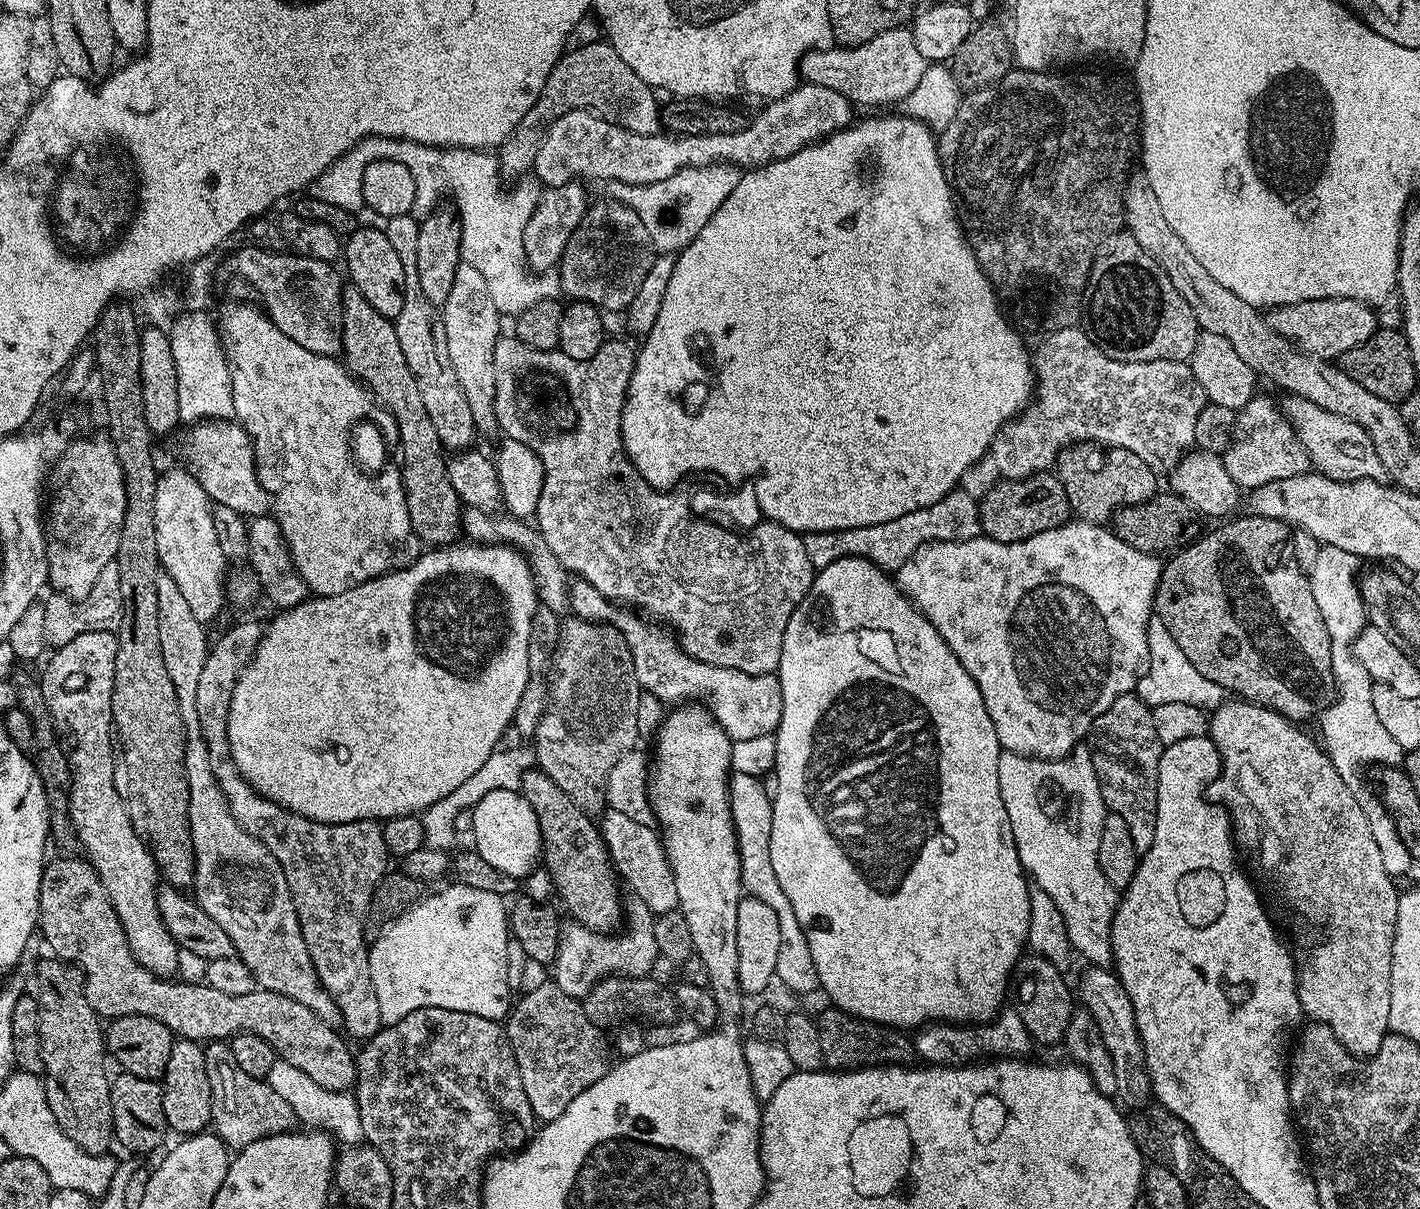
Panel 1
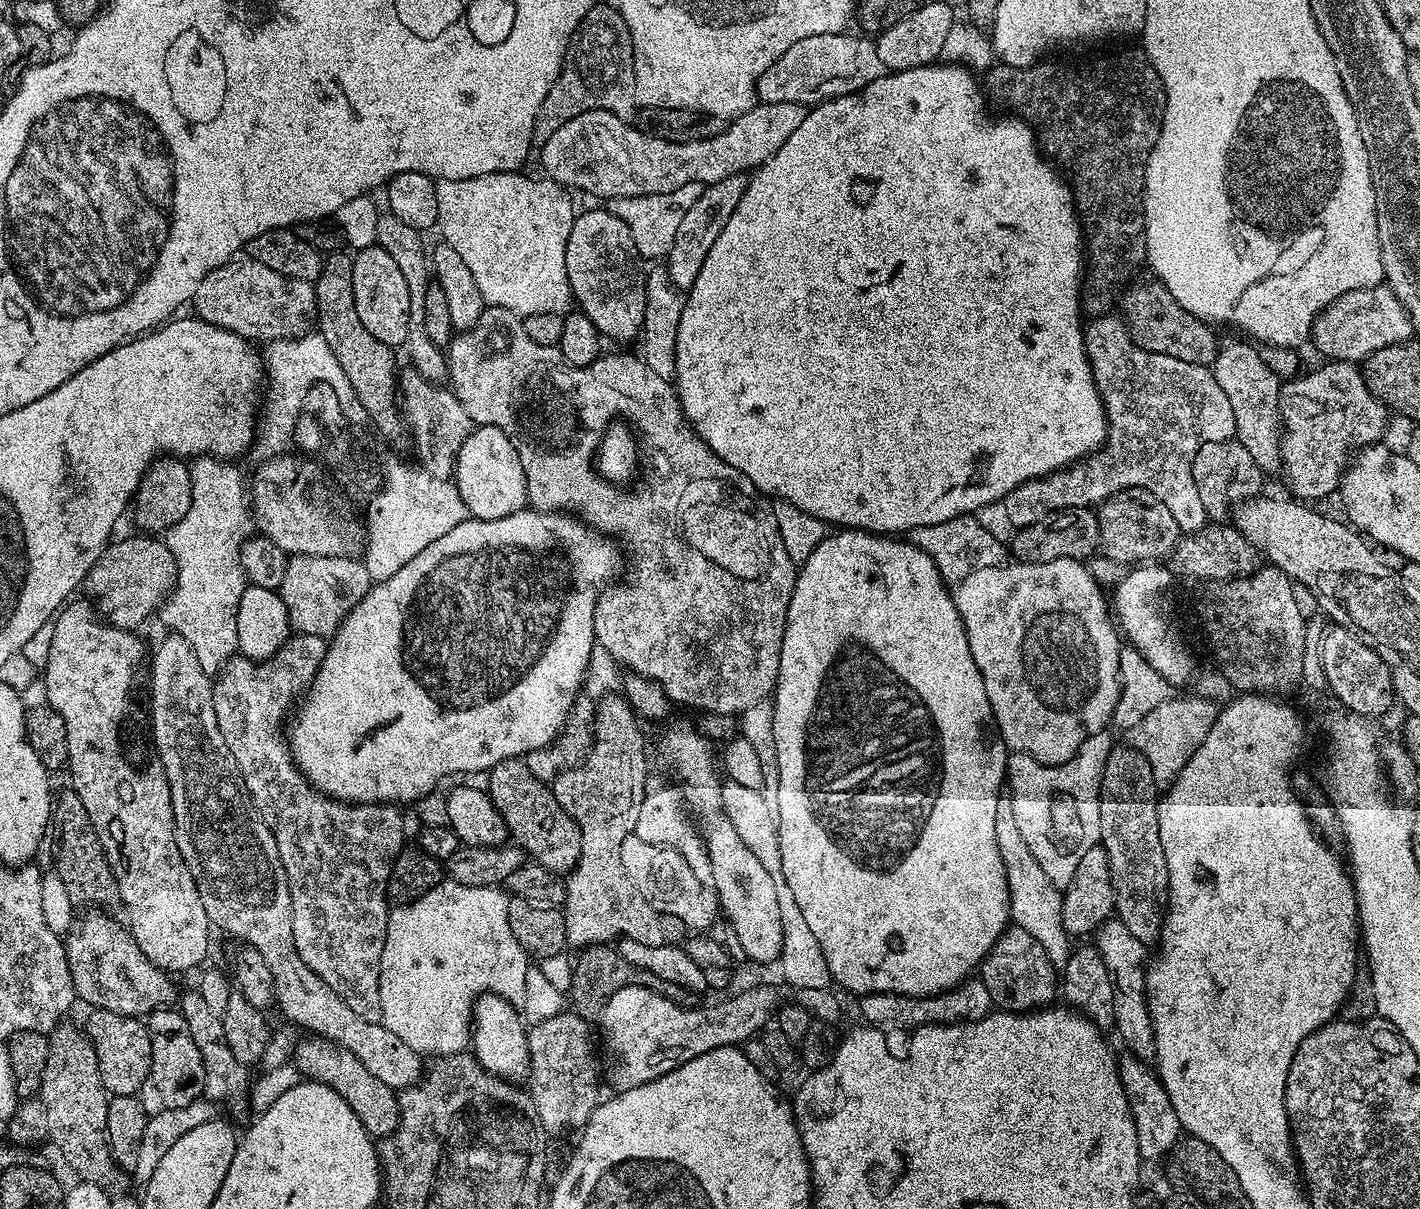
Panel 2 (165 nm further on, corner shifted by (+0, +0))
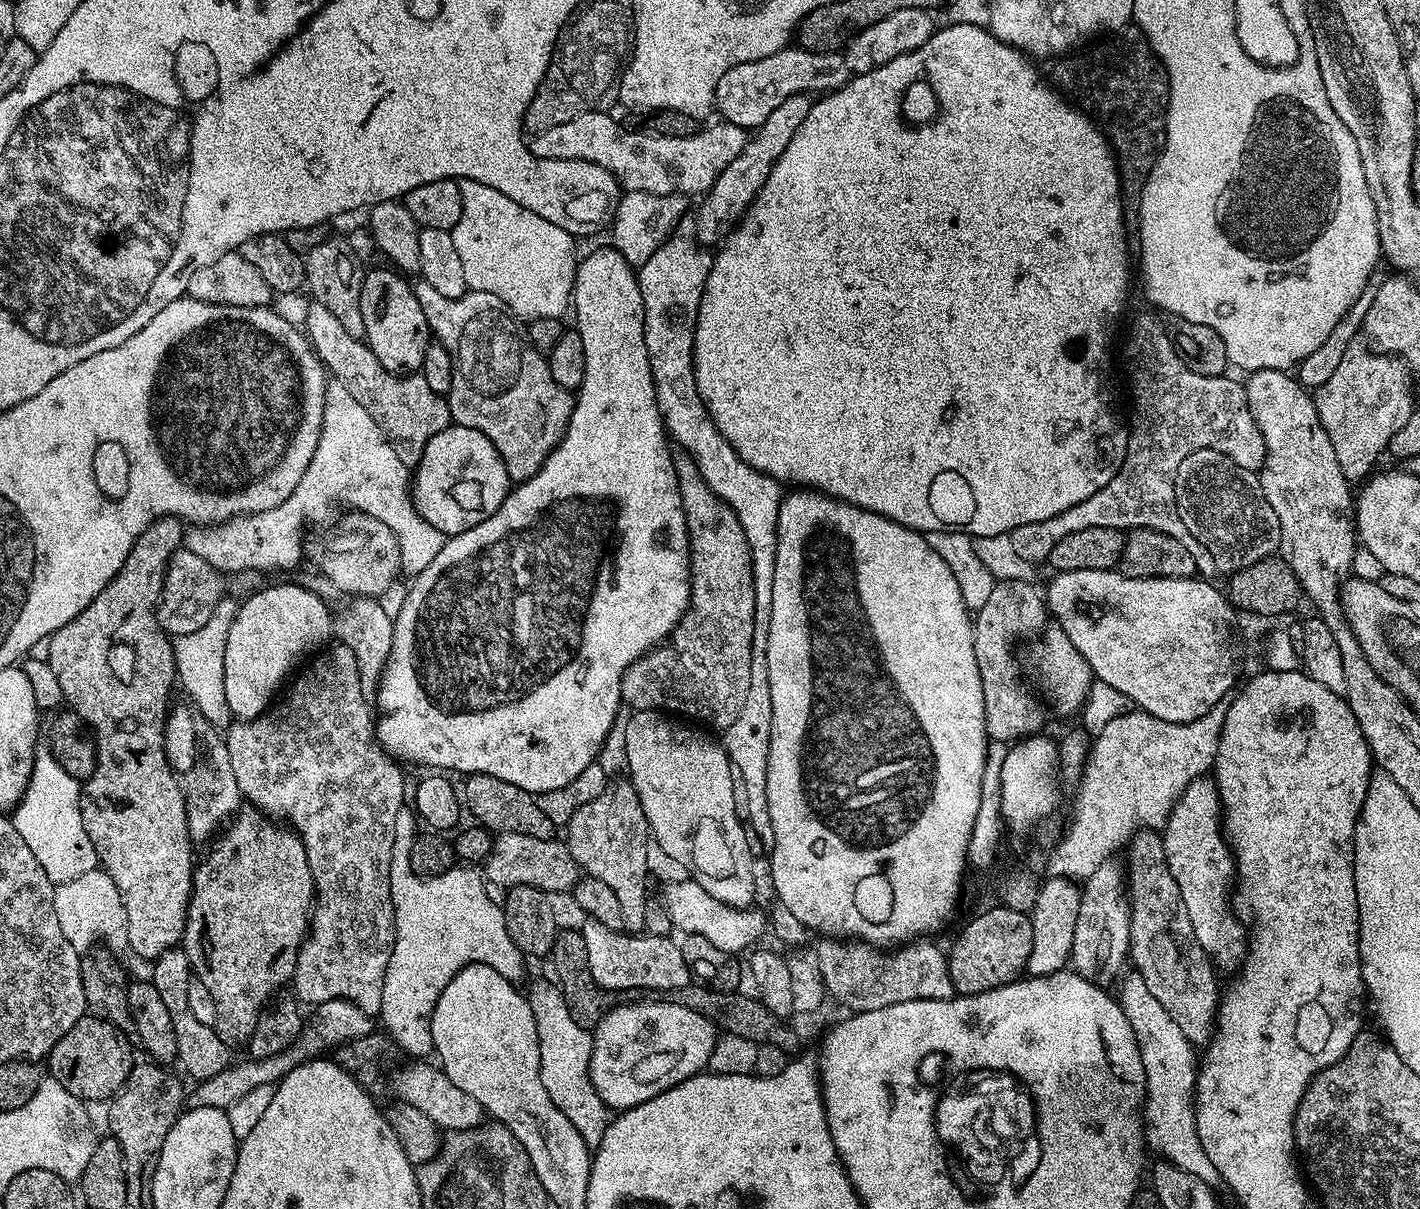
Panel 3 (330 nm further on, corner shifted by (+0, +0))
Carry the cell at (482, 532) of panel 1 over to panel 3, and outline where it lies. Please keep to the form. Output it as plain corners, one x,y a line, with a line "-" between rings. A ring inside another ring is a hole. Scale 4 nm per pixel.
335,379
328,381
328,393
324,399
324,425
318,438
318,446
310,458
310,466
306,466
306,474
302,474
302,482
298,482
300,492
316,492
316,496
328,496
328,500
343,500
349,509
365,512
378,518
378,522
386,522
398,540
400,547
400,567
403,575
408,578
415,576
430,562
434,562
438,550
442,550
446,539
443,532
439,532
430,522
426,522
416,513
416,506
412,502
410,491
410,469
394,454
394,446
382,434
378,422
366,414
366,409
351,396
350,390
342,386

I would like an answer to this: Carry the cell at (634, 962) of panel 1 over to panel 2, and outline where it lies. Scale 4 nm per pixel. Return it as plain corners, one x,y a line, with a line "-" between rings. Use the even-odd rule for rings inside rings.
613,694
608,695
602,700
599,701
596,705
596,715
594,717
594,723
592,725
592,748
588,751
588,759
586,763
578,768
571,768
570,770
566,770
565,772
560,772
557,774
555,780
553,780
550,784
552,789
552,793
554,794
554,798
558,801
558,803
562,806
562,810
566,810
566,814
570,814
570,818
574,818
574,822
578,826
578,834
580,835
580,841
582,842
582,850
580,851
580,857
578,858
578,862
576,863
575,868
572,869
571,872
567,873
566,876
566,887
564,890
564,902
562,905
562,911
564,913
564,925
566,926
566,938
568,939
568,944
571,947
576,947
576,950
583,950
586,948
591,948
593,944
608,944
609,942
619,941
621,938
625,940
633,940
634,942
642,942
642,946
658,946
659,944
664,943
664,939
662,938
662,922
660,921
661,915
659,912
656,912
651,906
650,902
646,902
646,898
642,898
642,894
638,891
638,889
633,886
630,882
630,878
626,874
626,866
622,866
622,842
626,842
626,838
628,836
633,835
635,833
636,827
638,826
638,814
642,811
642,798
644,797
644,784
648,781
648,777
650,775
650,769
648,769
648,756
644,753
644,732
640,729
641,721
638,719
636,711
633,710
632,707
629,706
627,700
624,699
623,695

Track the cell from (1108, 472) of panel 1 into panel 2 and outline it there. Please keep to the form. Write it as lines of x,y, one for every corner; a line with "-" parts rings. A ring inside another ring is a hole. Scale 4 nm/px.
1127,488
1099,505
1096,517
1100,523
1102,556
1124,566
1160,562
1172,555
1182,539
1179,523
1174,522
1171,508
1144,488

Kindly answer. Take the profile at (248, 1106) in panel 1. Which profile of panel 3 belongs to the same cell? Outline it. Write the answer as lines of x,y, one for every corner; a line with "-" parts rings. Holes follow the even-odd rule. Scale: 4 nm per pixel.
183,947
171,948
156,957
151,982
154,990
158,990
162,1002
166,1002
166,1011
170,1013
170,1022
174,1024
178,1064
181,1064
193,1076
193,1081
199,1082
214,1078
214,1074
229,1067
230,1046
226,1042
222,1042
222,1038
216,1033
213,1025
198,1022
198,1018
194,1018
194,1012
190,1010
190,1004
186,1002
186,986
193,979
194,976
190,971

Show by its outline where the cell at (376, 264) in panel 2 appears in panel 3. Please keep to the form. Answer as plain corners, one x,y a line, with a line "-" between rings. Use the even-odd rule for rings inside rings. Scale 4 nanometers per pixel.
383,267
373,272
365,271
360,282
363,339
387,372
393,372
396,376
410,376
419,373
426,358
430,329
426,314
422,314
422,306
418,306
413,285
407,284
404,281
407,279
399,271

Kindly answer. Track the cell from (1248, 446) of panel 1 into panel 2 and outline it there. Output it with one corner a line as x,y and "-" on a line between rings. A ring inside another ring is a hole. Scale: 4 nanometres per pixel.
1333,360
1325,365
1325,368
1320,368
1317,372
1305,371
1299,378
1285,379
1280,386
1280,463
1284,480
1292,491
1289,493
1301,502
1324,500
1331,492
1333,495
1339,489
1340,477
1354,454
1369,444
1378,444
1385,439
1384,431
1388,428
1388,416
1390,417
1384,403
1370,394
1364,373
1355,363

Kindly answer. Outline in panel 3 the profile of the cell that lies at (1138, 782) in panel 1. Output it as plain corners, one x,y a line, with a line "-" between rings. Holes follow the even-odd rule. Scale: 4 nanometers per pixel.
1136,830
1127,841
1128,864
1126,863
1126,895
1130,905
1130,964
1146,982
1150,994
1162,1002
1170,1018
1178,1022
1182,1034
1193,1046
1207,1045
1218,1023
1218,1007
1222,999
1221,985
1216,985
1217,969
1212,959
1202,950
1198,938
1194,934
1194,926
1190,926
1190,914
1186,914
1186,902
1182,902
1182,890
1178,890
1178,882
1174,882
1174,874
1170,874
1170,866
1166,862
1164,837
1156,830

